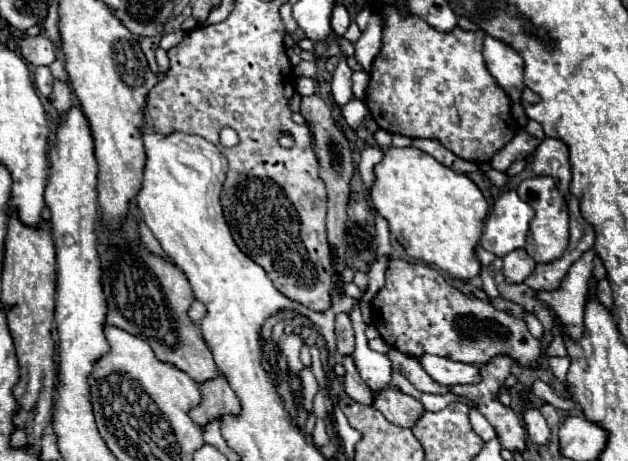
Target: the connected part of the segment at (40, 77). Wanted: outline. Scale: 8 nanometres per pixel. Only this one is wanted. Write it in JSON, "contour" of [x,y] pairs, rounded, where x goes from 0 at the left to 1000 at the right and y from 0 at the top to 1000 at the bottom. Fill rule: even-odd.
{"contour":[[[59,143],[56,152],[56,191],[62,195],[65,208],[78,208],[81,204],[81,187],[84,187],[84,165],[78,156],[75,143]]]}

